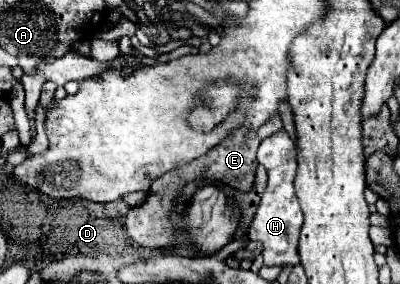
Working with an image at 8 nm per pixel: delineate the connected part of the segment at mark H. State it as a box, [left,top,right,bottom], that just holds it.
[249,132,303,266]

